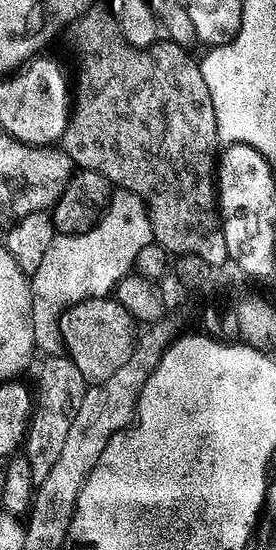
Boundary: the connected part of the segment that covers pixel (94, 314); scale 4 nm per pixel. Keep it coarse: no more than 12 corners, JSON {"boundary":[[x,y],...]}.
{"boundary":[[115,297],[60,313],[85,384],[130,361],[134,320]]}

